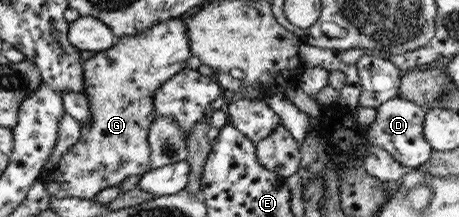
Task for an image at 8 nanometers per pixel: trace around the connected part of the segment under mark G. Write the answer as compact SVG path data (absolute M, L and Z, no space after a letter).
M184 16L174 18L168 21L159 21L146 29L146 33L138 33L138 35L126 35L118 39L117 44L112 48L105 50L104 52L96 52L92 57L84 62L84 76L85 76L85 95L89 99L91 124L84 124L81 126L81 134L74 142L72 147L62 155L57 165L53 168L54 173L48 175L48 181L52 181L48 186L48 192L53 198L80 198L80 199L93 199L103 189L109 187L117 187L130 176L142 176L144 173L151 171L151 157L150 146L148 141L149 129L153 121L155 120L155 105L153 100L154 92L165 82L170 79L175 73L178 73L181 69L186 68L187 59L192 56L190 49L190 38L188 38L188 30L186 30L186 22Z

